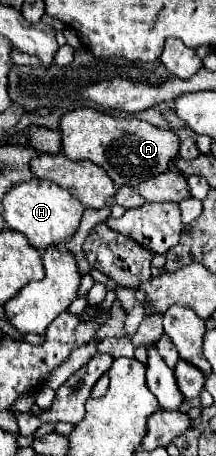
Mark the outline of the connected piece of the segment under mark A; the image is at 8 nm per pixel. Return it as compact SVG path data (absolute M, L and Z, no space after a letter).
M91 107L69 111L59 121L61 153L69 159L87 159L103 167L115 185L137 187L147 177L165 173L169 161L179 153L179 137L169 129L159 129L139 119L119 119L107 113L99 113Z

